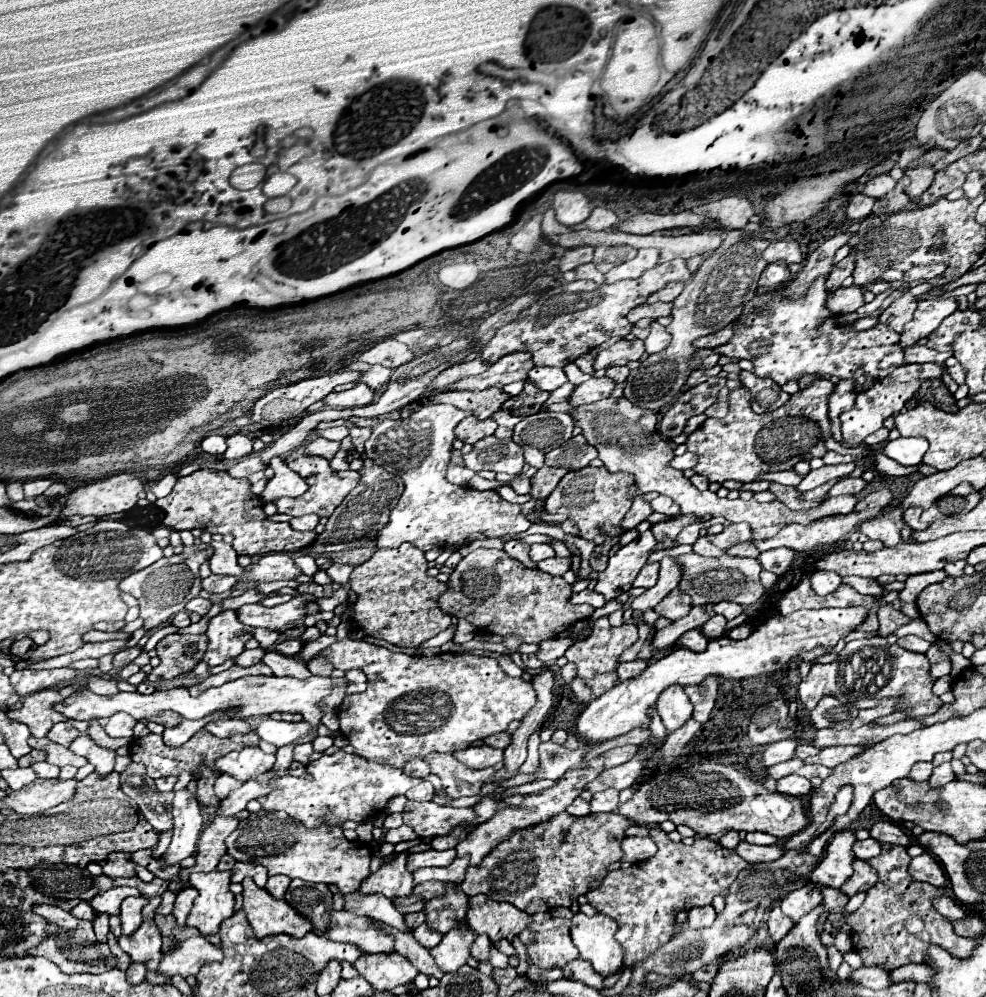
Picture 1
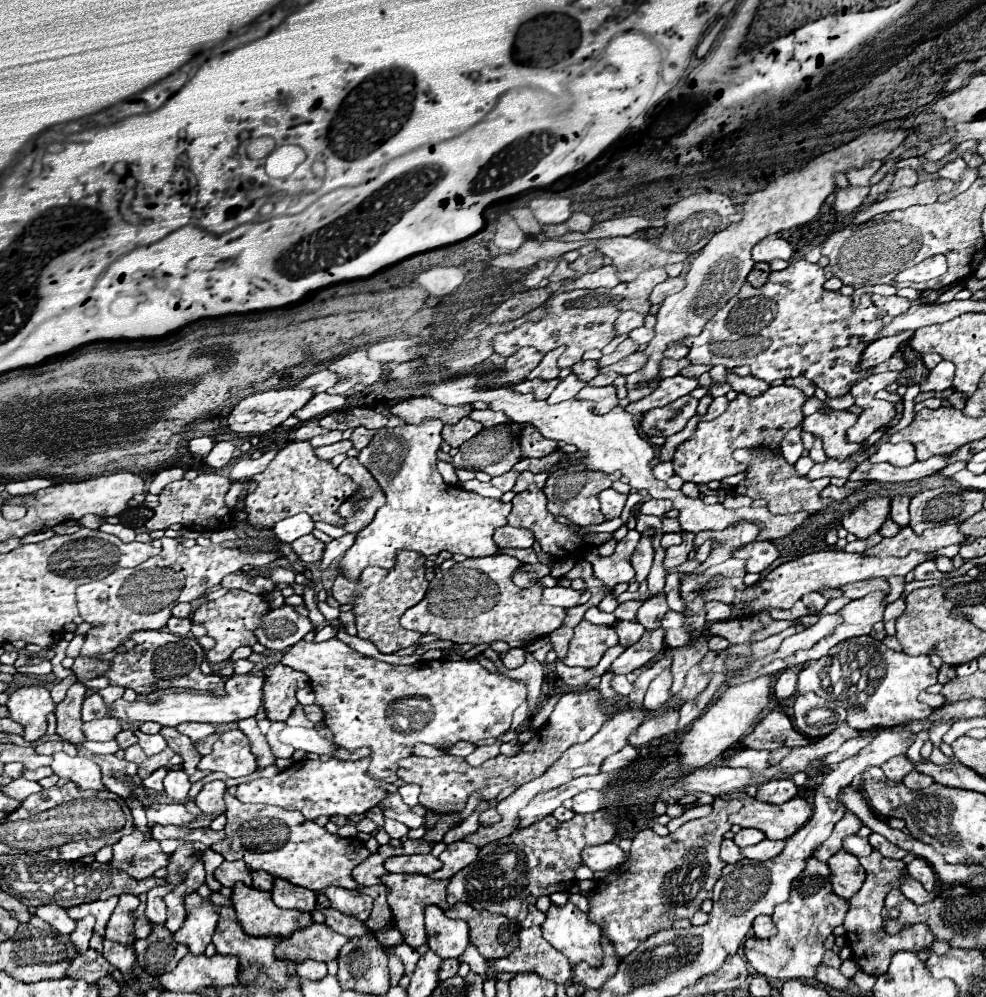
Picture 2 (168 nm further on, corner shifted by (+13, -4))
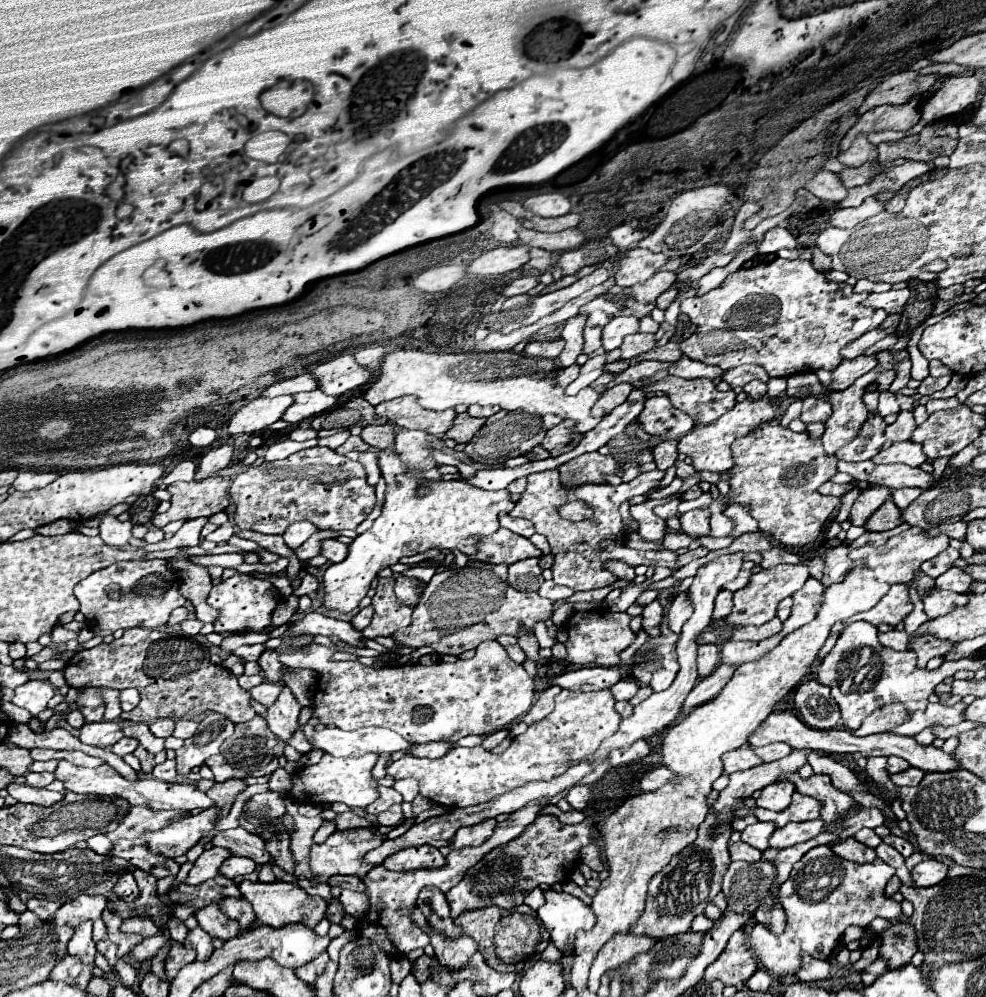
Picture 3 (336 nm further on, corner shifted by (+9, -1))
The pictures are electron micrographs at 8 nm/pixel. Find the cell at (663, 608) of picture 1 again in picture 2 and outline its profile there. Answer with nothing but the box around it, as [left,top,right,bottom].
[636,594,670,630]

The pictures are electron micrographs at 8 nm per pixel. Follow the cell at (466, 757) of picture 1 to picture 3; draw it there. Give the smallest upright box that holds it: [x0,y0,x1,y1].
[482,729,508,749]

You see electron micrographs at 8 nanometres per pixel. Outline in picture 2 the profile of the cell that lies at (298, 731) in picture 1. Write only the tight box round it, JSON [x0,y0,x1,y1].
[280,726,334,754]

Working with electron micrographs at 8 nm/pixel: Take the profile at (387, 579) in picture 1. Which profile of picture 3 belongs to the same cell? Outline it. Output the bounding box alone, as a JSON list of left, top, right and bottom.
[362,577,412,639]

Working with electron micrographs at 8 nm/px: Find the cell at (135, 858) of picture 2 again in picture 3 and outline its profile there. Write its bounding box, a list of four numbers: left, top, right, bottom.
[142,807,220,859]

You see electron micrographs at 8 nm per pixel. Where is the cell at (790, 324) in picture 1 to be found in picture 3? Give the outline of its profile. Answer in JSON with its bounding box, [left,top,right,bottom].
[680,257,888,377]

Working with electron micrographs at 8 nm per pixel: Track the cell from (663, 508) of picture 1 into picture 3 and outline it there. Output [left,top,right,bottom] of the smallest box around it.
[654,499,680,519]

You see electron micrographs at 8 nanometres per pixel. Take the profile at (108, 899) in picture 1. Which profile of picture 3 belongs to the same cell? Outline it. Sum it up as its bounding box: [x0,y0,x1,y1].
[48,893,106,941]

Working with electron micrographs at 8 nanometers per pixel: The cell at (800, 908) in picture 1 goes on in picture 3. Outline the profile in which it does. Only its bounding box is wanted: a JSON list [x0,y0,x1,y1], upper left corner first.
[748,845,902,975]

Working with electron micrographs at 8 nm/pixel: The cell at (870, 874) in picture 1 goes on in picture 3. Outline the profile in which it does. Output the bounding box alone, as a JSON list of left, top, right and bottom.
[832,837,876,863]

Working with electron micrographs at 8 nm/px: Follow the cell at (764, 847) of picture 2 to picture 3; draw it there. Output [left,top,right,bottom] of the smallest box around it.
[770,817,824,849]

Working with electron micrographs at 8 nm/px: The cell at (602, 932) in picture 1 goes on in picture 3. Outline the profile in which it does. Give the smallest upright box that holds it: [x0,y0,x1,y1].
[536,889,596,955]

